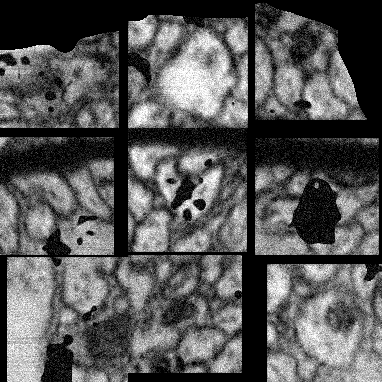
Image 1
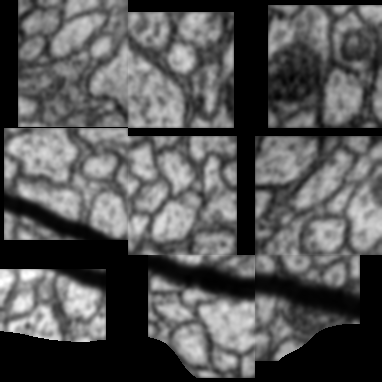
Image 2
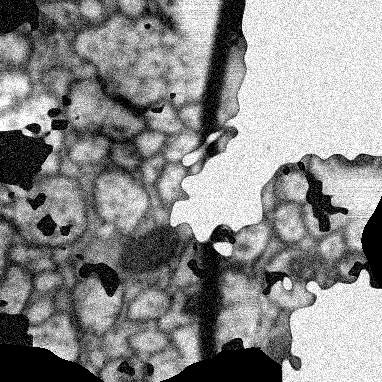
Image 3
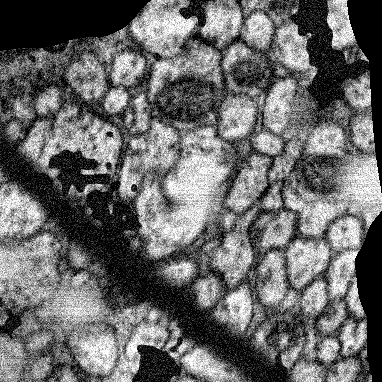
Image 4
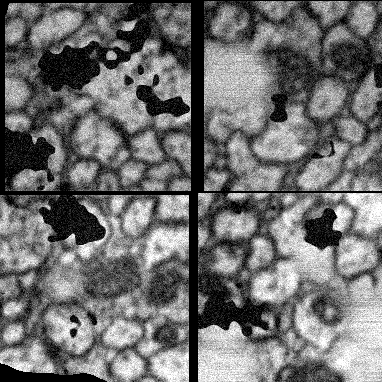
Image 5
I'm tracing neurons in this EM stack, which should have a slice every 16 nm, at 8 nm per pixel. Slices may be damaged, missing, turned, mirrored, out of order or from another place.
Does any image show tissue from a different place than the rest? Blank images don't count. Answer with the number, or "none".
none

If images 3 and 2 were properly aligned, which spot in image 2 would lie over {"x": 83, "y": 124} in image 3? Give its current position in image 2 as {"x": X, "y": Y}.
{"x": 97, "y": 141}

